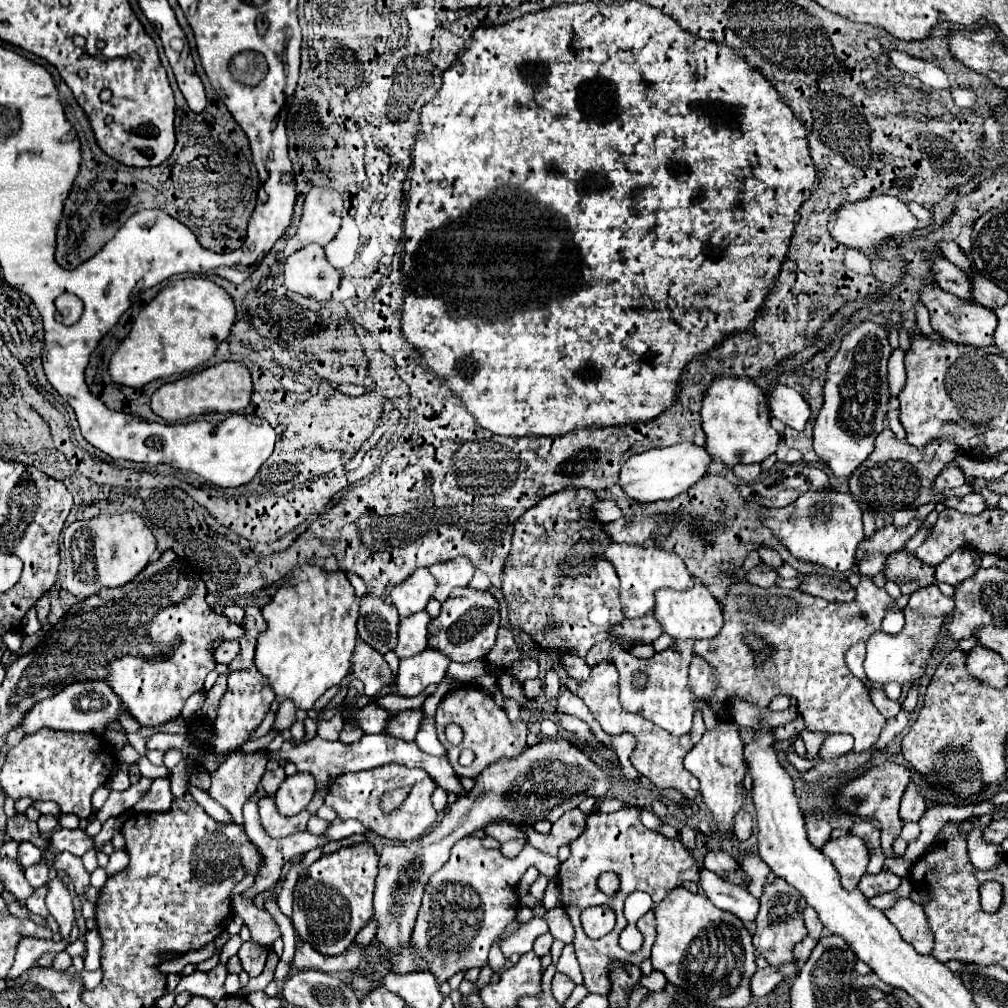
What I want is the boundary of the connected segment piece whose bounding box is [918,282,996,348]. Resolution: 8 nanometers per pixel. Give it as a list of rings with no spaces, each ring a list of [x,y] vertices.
[[[924,284],[920,288],[920,300],[930,310],[932,328],[936,334],[940,334],[946,340],[958,342],[958,344],[972,344],[978,348],[992,346],[994,344],[994,330],[996,330],[996,314],[982,304],[976,304],[972,300],[962,300],[946,290],[942,290],[938,284]]]

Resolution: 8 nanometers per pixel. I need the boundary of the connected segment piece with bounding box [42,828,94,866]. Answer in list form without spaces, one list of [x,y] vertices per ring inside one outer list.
[[[62,828],[62,830],[56,830],[50,838],[50,854],[46,856],[46,860],[42,860],[44,864],[52,864],[52,858],[54,858],[54,852],[70,852],[74,856],[84,856],[88,850],[94,848],[94,838],[86,834],[86,830],[82,828],[74,828],[74,830],[68,830],[68,828]]]

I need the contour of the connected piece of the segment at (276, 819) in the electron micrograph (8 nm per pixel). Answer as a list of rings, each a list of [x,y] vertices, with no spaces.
[[[262,796],[258,800],[258,808],[260,808],[260,822],[262,822],[264,830],[272,838],[284,838],[284,836],[292,836],[296,832],[306,830],[308,818],[312,816],[308,810],[302,810],[300,814],[296,814],[292,818],[282,816],[276,810],[276,804],[274,804],[274,798],[272,796]]]

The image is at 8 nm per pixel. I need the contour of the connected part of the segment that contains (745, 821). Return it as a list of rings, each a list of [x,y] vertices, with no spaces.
[[[740,814],[740,816],[736,816],[736,822],[734,822],[734,838],[738,840],[738,842],[744,842],[744,840],[748,840],[750,836],[752,836],[752,818],[750,816],[744,816],[744,814]]]

